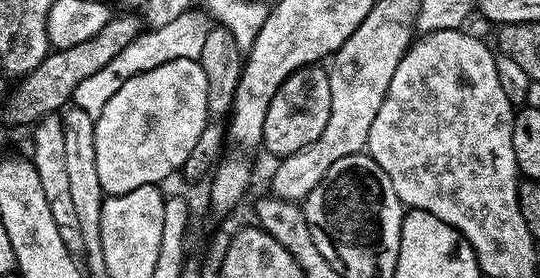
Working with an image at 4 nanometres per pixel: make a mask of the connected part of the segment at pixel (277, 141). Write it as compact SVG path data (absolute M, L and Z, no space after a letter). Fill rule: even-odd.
M323 65L302 67L284 81L281 89L277 89L277 93L273 97L273 101L269 101L269 109L265 113L262 146L267 147L269 154L275 155L274 157L292 155L309 145L313 145L313 141L317 141L317 137L321 137L321 133L329 121L329 101L331 100L327 73L328 68Z

